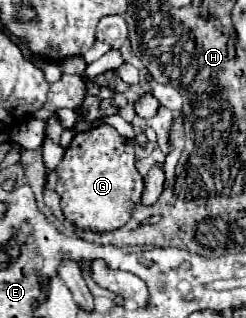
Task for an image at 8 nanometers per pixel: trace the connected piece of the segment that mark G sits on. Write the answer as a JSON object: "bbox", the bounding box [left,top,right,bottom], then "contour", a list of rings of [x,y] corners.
{"bbox":[57,125,143,233],"contour":[[[99,125],[89,131],[77,133],[71,145],[65,149],[63,161],[57,165],[57,193],[61,195],[61,209],[67,221],[75,225],[75,229],[89,229],[95,233],[107,233],[123,227],[141,199],[143,177],[135,169],[135,153],[133,145],[125,145],[123,137],[111,125]]]}

